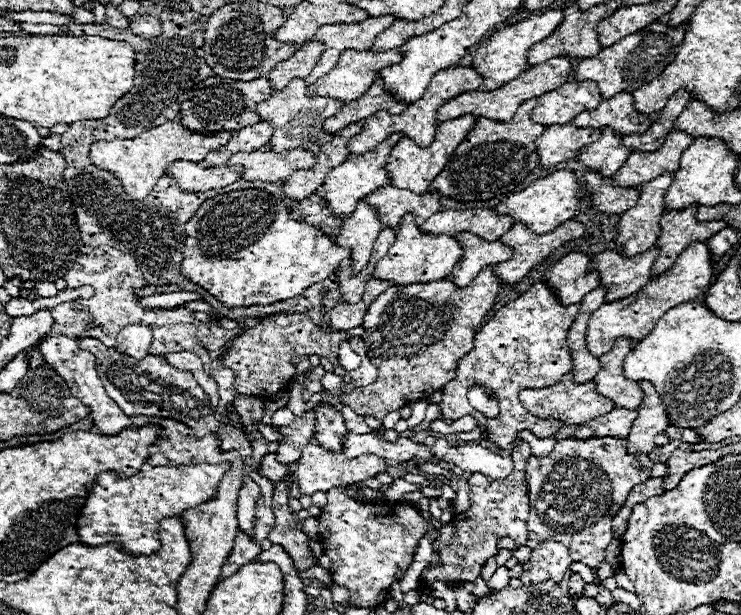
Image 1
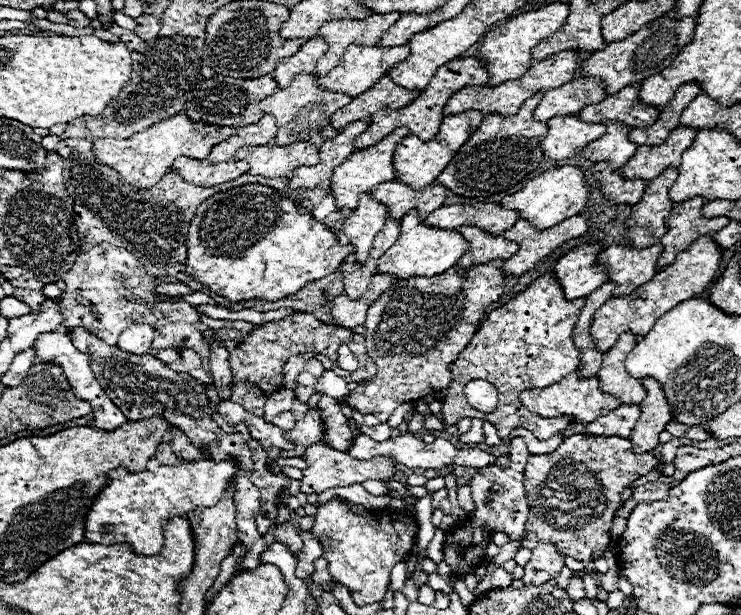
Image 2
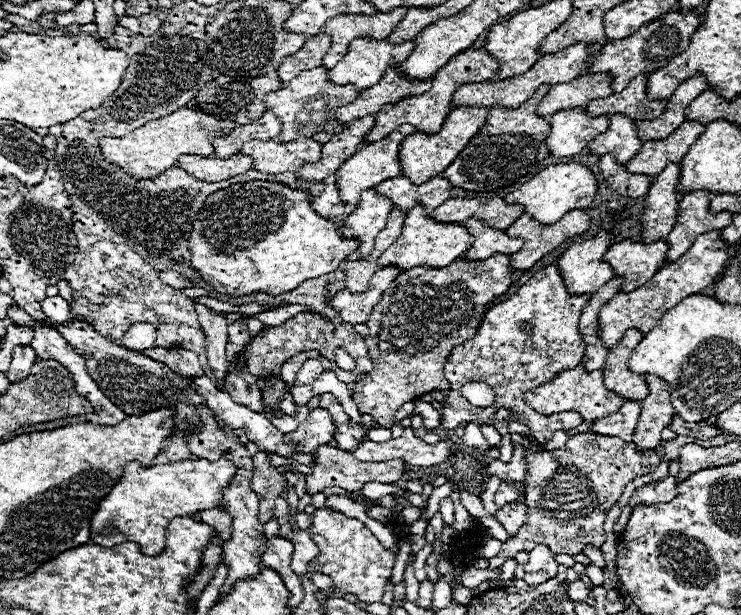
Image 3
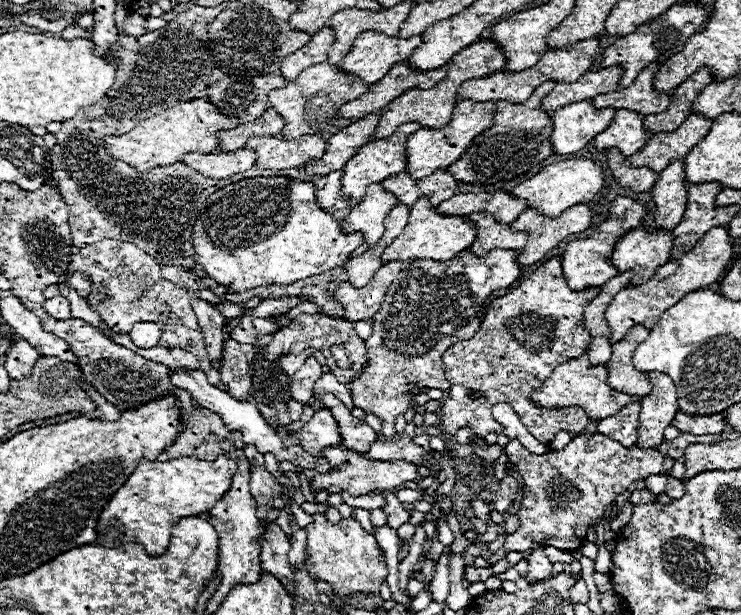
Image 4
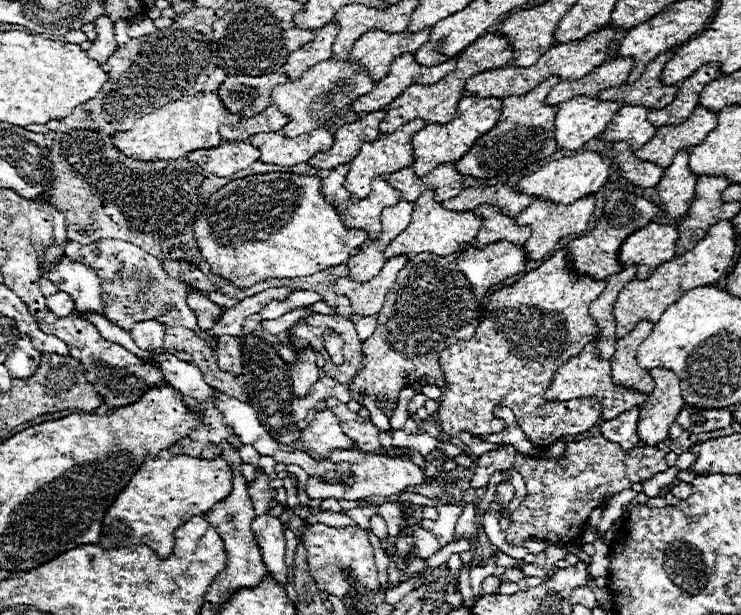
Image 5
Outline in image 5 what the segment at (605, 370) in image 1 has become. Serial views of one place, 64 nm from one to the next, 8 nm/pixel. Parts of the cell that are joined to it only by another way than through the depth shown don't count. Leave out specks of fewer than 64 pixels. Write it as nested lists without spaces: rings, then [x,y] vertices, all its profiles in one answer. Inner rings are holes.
[[[638,322],[638,326],[632,332],[628,332],[624,338],[616,342],[616,352],[610,360],[614,384],[622,384],[630,390],[644,394],[650,394],[654,390],[652,376],[648,374],[648,370],[642,370],[634,358],[636,348],[640,346],[640,342],[644,342],[650,336],[650,332],[652,332],[650,322]]]

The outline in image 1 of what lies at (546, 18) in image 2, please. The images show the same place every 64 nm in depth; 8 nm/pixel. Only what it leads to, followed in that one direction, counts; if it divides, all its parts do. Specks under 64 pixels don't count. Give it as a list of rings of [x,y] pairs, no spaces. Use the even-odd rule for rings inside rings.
[[[548,10],[548,12],[542,12],[538,16],[530,16],[518,24],[512,24],[512,26],[506,26],[506,28],[494,32],[472,56],[472,68],[484,78],[482,90],[490,92],[490,90],[496,90],[496,88],[504,86],[506,82],[518,78],[528,68],[526,52],[536,42],[550,36],[556,30],[556,26],[562,22],[562,18],[564,18],[562,10]]]

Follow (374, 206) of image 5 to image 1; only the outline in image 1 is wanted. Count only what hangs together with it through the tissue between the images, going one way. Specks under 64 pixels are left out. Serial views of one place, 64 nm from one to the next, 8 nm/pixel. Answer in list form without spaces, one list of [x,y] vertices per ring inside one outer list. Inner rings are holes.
[[[360,200],[356,210],[344,220],[344,226],[340,228],[336,244],[352,250],[350,258],[352,258],[354,274],[358,274],[368,264],[374,240],[380,234],[380,230],[382,226],[374,210],[368,204],[364,204],[364,200]]]

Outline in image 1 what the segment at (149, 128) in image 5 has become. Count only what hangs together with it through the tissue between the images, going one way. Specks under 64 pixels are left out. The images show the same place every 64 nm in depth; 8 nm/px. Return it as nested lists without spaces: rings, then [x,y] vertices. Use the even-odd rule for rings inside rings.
[[[170,120],[170,122],[166,122],[158,128],[152,128],[144,134],[140,134],[138,138],[110,140],[110,142],[98,140],[98,142],[92,144],[90,160],[100,170],[112,172],[122,182],[124,190],[132,198],[142,200],[144,196],[148,196],[148,192],[158,182],[158,178],[162,178],[166,174],[166,168],[172,162],[176,162],[176,160],[200,162],[200,160],[206,158],[208,152],[220,150],[220,146],[224,146],[224,142],[228,142],[228,138],[230,138],[230,132],[218,132],[218,134],[212,134],[212,136],[192,134],[190,130],[184,130],[184,126],[178,120]]]

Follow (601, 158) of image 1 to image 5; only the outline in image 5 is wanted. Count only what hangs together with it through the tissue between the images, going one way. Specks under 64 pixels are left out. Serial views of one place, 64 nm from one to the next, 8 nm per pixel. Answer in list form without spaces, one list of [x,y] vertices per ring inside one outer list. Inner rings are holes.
[[[624,106],[616,112],[608,128],[600,134],[604,142],[628,142],[628,146],[636,152],[640,150],[652,136],[656,128],[648,122],[648,110],[640,106]]]

